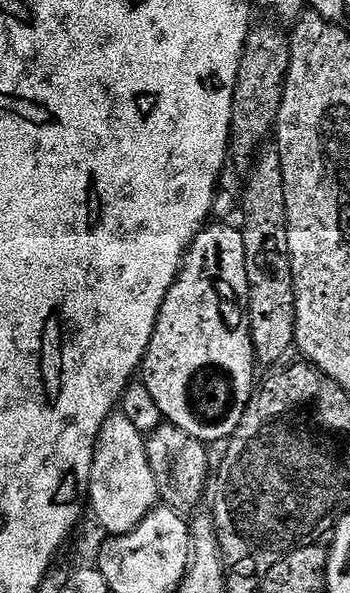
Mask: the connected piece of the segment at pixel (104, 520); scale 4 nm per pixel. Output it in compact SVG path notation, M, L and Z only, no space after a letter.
M113 412L101 425L97 446L93 449L93 463L87 487L87 506L93 509L97 522L106 535L125 534L158 505L159 495L155 472L151 472L149 451L141 441L135 442L137 426L125 414Z

